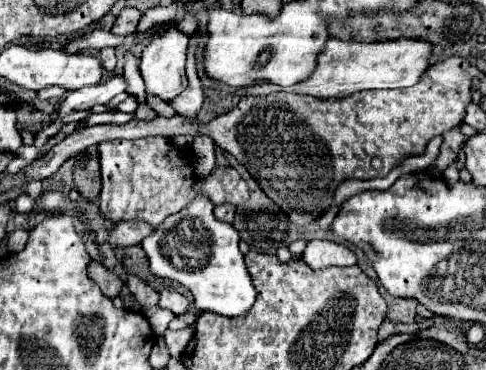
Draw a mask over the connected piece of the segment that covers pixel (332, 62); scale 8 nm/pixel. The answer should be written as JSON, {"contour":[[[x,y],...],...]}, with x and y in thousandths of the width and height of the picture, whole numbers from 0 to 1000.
{"contour":[[[819,103],[786,114],[733,114],[733,108],[675,108],[671,130],[654,151],[654,178],[630,222],[613,222],[597,238],[572,238],[568,227],[506,232],[494,254],[556,254],[556,249],[605,249],[634,254],[646,265],[708,265],[741,243],[782,243],[782,238],[840,238],[860,227],[877,184],[885,178],[889,119],[877,108]]]}

